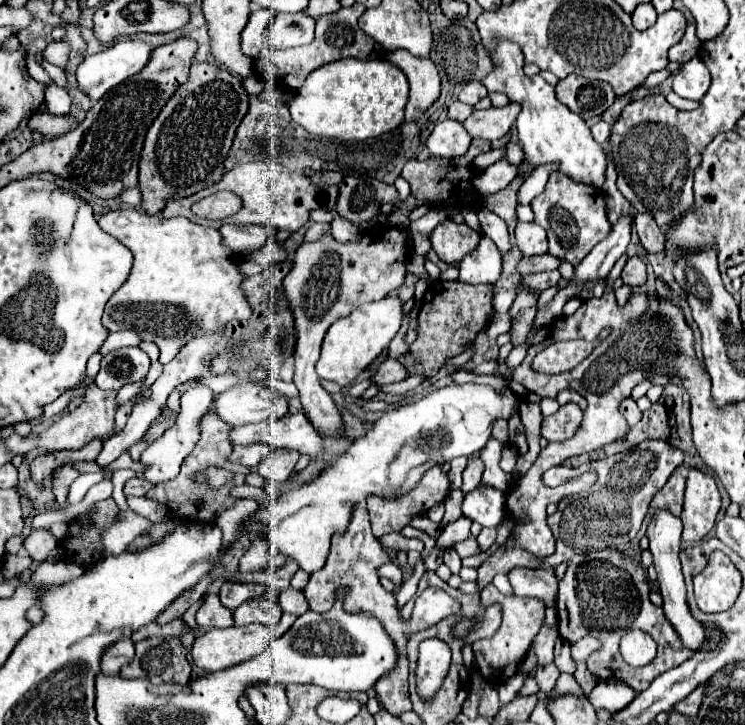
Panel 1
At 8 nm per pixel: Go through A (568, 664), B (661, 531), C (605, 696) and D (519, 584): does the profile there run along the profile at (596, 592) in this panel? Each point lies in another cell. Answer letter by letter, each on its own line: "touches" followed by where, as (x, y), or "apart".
A: touches (564, 639)
B: touches (675, 631)
C: touches (626, 684)
D: touches (557, 594)

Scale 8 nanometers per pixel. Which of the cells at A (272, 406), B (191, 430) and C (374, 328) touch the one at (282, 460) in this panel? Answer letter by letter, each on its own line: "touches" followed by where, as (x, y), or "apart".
A: apart
B: apart
C: apart

